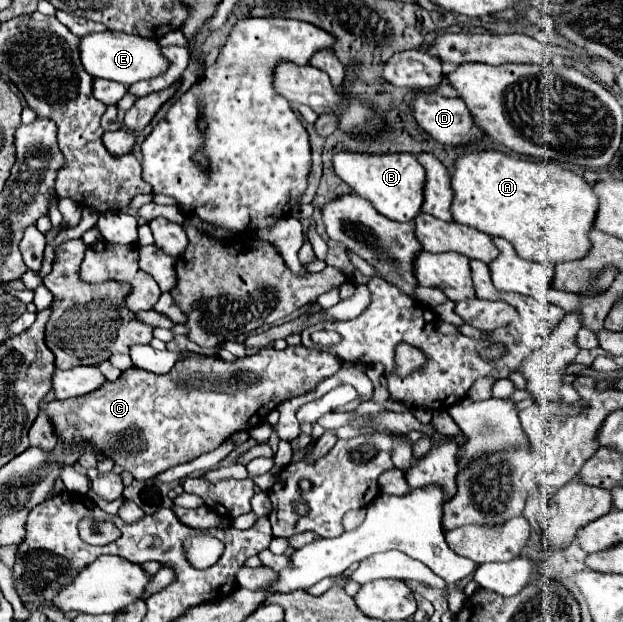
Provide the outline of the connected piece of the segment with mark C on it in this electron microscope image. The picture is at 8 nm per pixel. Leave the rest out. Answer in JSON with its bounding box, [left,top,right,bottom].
[40,346,342,482]

